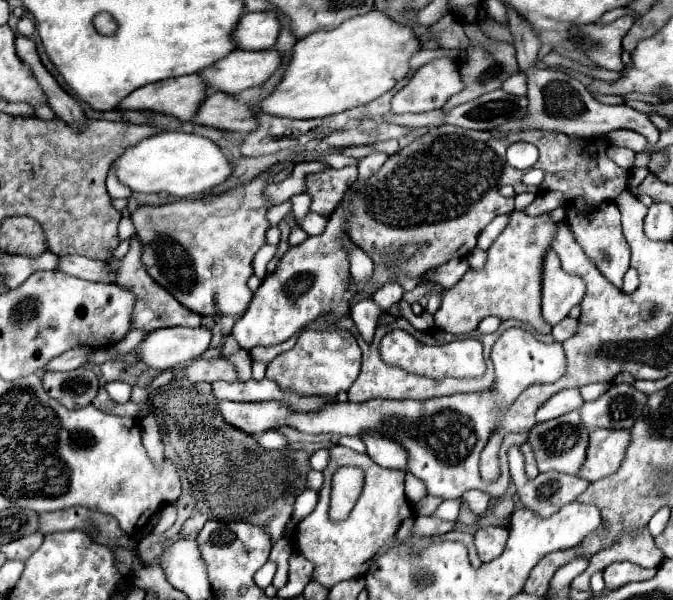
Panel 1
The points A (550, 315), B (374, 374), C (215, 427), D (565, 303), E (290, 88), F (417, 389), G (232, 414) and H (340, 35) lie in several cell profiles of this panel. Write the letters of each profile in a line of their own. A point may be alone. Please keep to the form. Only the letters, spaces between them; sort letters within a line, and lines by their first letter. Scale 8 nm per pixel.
A D
B F
C
E H
G

